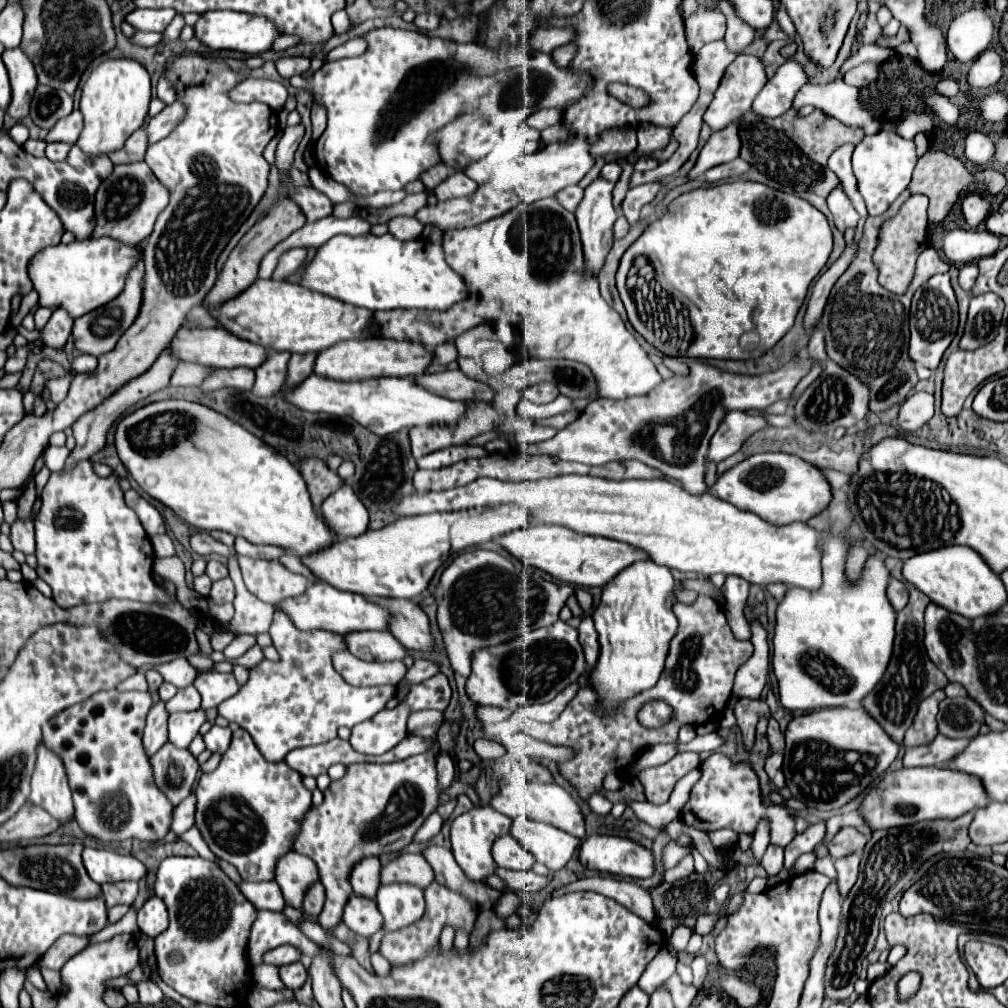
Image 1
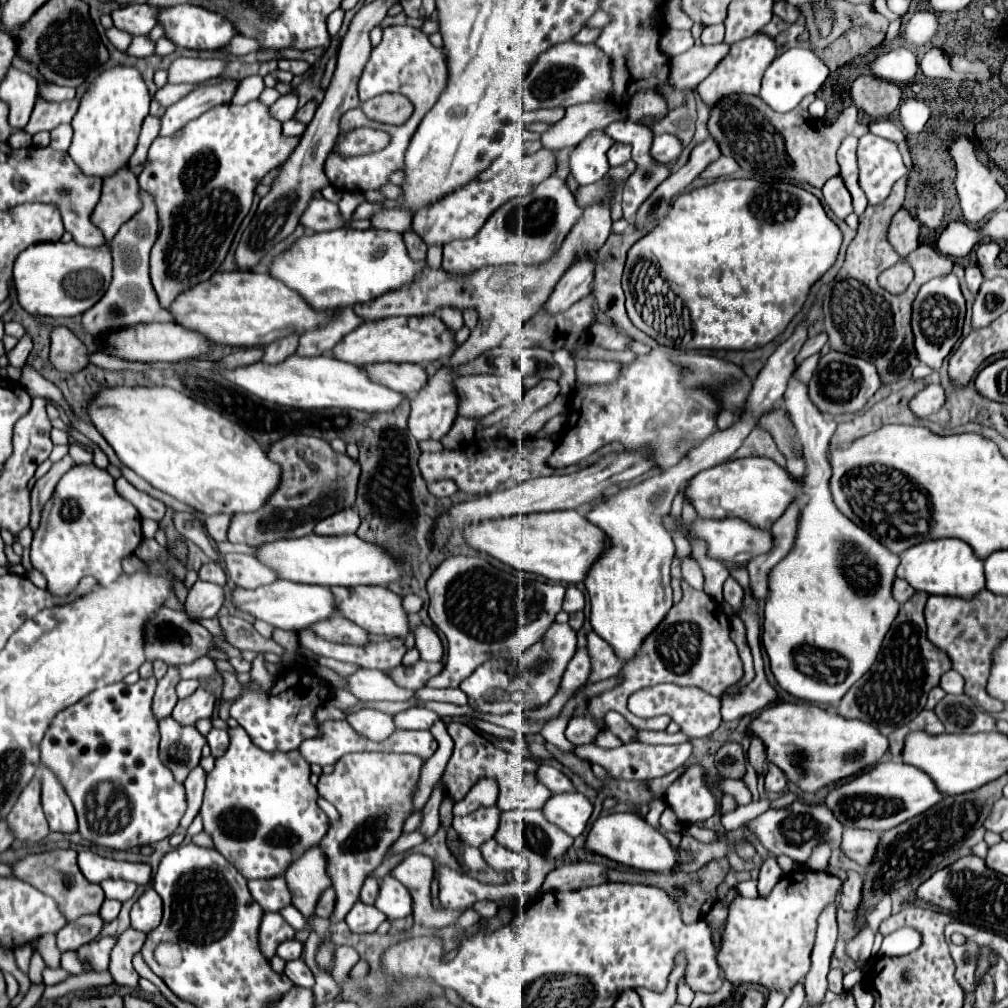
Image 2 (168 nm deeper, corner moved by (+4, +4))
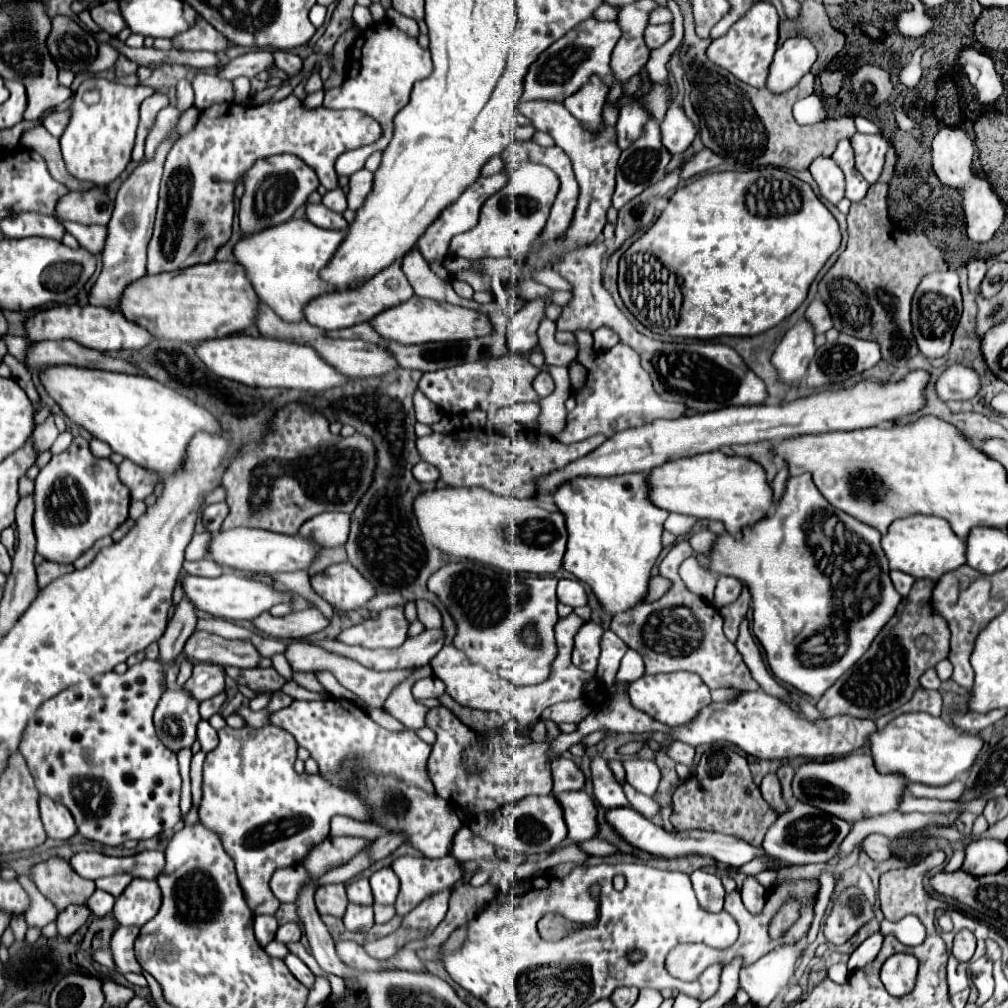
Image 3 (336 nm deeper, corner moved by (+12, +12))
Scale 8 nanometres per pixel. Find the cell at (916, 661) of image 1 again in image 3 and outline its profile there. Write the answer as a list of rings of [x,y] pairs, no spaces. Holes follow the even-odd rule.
[[[917,580],[913,584],[909,596],[903,598],[897,614],[879,632],[865,656],[861,656],[861,660],[849,668],[849,672],[845,672],[845,676],[841,676],[815,704],[825,718],[849,714],[855,718],[877,720],[905,704],[919,686],[919,676],[927,668],[933,668],[939,660],[947,658],[951,634],[945,618],[941,618],[931,604],[933,588],[935,580]]]

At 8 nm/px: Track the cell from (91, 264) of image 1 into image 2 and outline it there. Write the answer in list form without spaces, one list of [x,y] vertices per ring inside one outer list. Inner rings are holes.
[[[41,242],[23,250],[13,266],[19,304],[35,316],[79,316],[89,310],[111,284],[113,256],[109,246],[85,248],[71,242]]]

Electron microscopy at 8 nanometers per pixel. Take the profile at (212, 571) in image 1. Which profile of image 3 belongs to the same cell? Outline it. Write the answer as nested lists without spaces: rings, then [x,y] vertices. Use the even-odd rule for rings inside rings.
[[[203,558],[203,560],[197,560],[197,562],[185,562],[183,570],[187,574],[205,576],[205,578],[217,578],[217,576],[223,574],[223,568],[219,564],[215,564],[211,558]]]

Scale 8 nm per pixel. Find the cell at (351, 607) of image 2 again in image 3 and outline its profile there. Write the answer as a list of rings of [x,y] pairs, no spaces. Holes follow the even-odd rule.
[[[349,562],[331,564],[323,572],[309,576],[311,588],[333,608],[363,608],[375,596],[375,588]]]

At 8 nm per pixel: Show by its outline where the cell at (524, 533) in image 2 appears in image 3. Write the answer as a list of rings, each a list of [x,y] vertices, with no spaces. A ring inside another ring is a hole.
[[[445,486],[417,496],[413,514],[417,516],[417,524],[421,524],[421,532],[425,532],[425,540],[449,556],[537,576],[555,574],[563,564],[567,528],[563,514],[551,498],[517,500],[489,494],[483,488]]]

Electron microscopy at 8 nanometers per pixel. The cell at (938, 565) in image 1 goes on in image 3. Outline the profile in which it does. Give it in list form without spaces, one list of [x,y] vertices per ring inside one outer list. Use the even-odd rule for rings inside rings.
[[[913,514],[895,520],[889,526],[889,532],[881,538],[881,546],[889,558],[891,570],[901,570],[915,578],[939,580],[945,572],[965,564],[965,540],[953,534],[949,524],[937,516]]]

